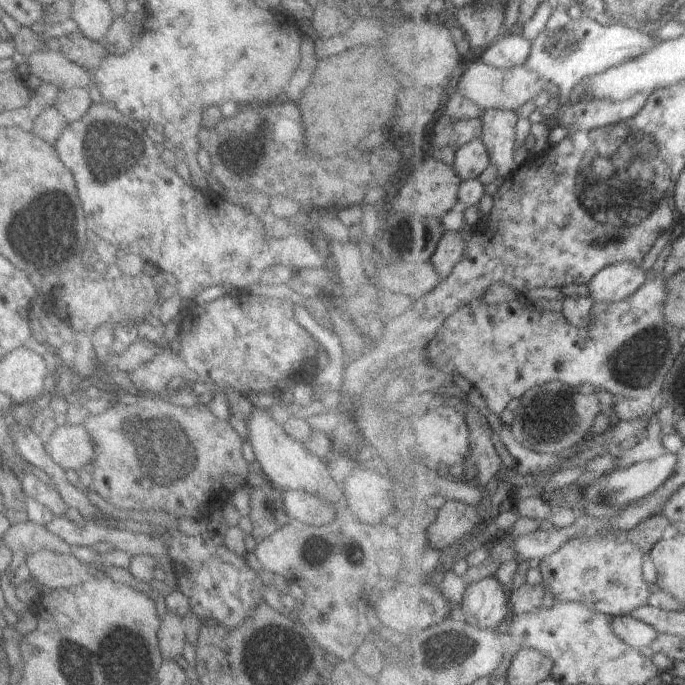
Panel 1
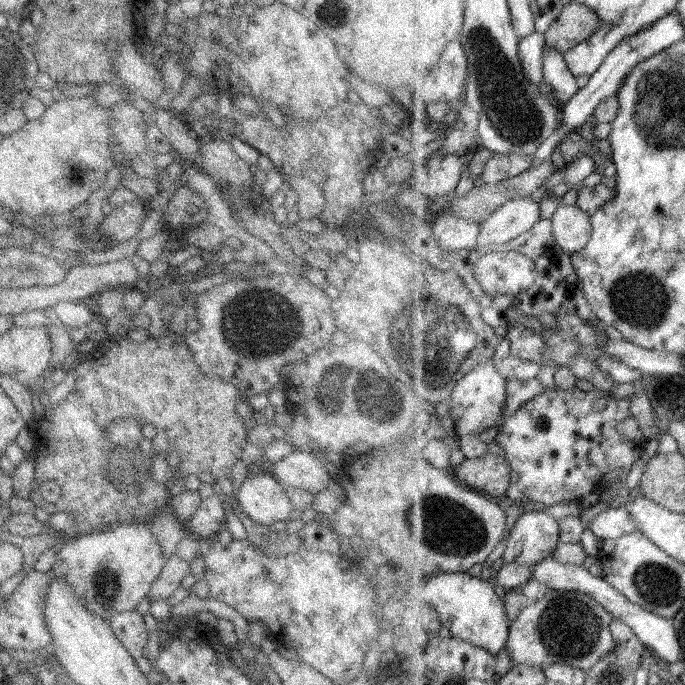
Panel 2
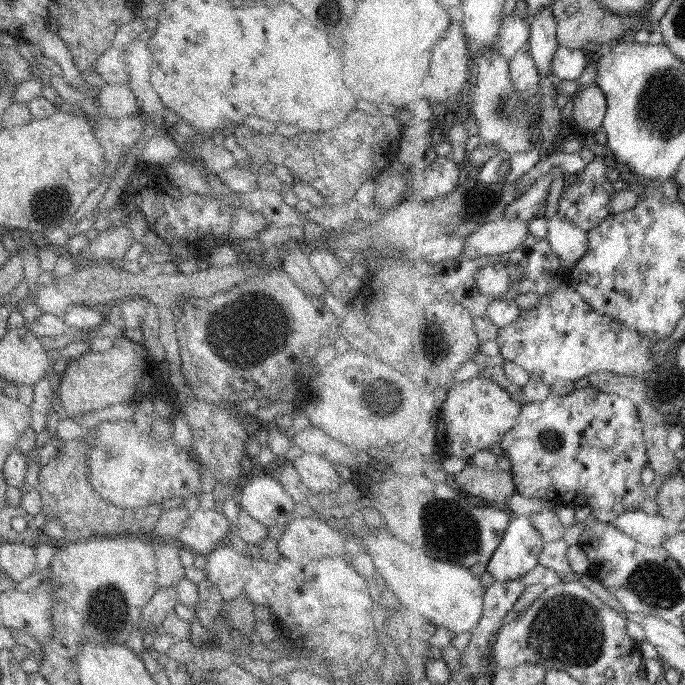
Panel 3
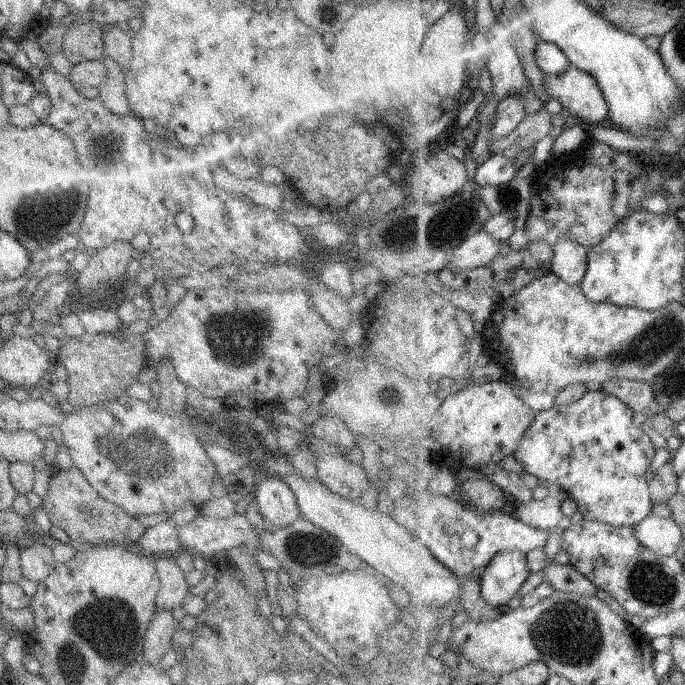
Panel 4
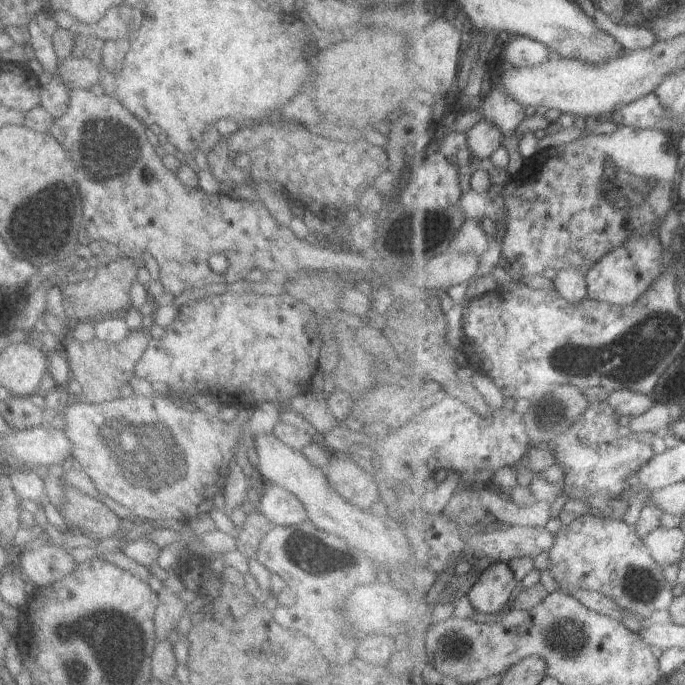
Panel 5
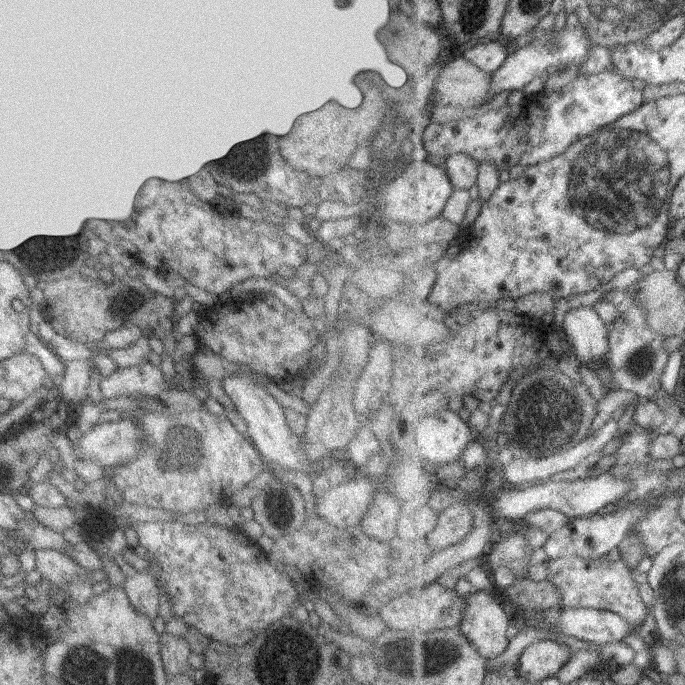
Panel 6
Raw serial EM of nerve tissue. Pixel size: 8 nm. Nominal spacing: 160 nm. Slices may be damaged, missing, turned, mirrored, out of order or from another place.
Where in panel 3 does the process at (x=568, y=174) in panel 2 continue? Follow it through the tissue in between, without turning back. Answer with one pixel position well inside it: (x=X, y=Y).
(x=524, y=208)

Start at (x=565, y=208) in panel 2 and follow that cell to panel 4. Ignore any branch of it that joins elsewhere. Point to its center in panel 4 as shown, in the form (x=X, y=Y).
(x=570, y=262)

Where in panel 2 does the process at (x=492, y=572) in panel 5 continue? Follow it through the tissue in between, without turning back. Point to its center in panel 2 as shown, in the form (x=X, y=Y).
(x=535, y=535)

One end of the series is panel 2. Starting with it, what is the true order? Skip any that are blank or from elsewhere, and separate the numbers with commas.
2, 3, 4, 5, 1, 6

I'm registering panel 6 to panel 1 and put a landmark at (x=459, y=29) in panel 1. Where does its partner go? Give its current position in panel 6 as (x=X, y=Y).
(x=459, y=29)

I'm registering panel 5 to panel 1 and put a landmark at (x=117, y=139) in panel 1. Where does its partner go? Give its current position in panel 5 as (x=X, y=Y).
(x=117, y=139)

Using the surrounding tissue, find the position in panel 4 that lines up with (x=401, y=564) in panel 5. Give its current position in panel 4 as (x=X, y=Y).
(x=405, y=563)

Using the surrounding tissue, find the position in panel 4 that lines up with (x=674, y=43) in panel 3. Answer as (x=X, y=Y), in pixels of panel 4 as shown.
(x=678, y=42)

